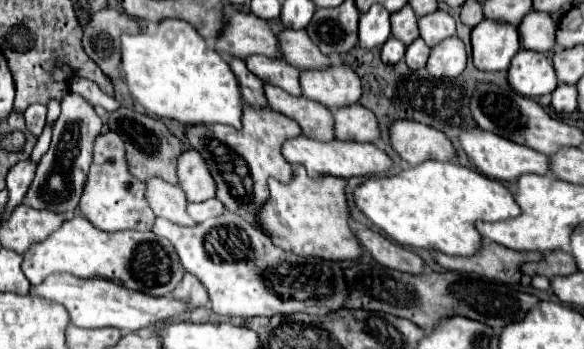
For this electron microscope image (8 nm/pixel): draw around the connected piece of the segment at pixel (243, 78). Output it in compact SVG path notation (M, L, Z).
M232 57L230 59L230 69L232 73L236 75L238 79L238 85L240 85L240 91L242 91L242 97L248 105L252 107L266 107L266 97L264 97L264 91L262 91L262 81L248 71L244 59L238 59L238 57Z

